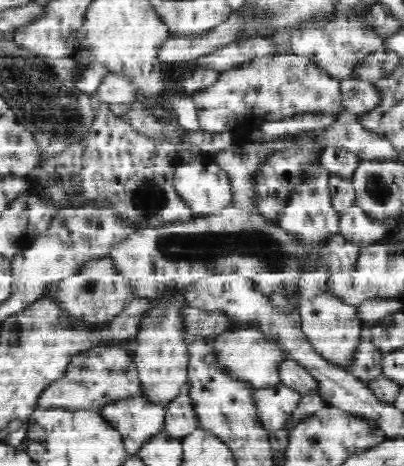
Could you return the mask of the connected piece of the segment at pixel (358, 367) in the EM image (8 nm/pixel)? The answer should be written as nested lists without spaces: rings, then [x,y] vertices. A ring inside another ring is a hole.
[[[361,337],[355,353],[355,360],[344,368],[356,378],[367,383],[382,375],[382,360],[384,355],[372,345],[370,338]]]

